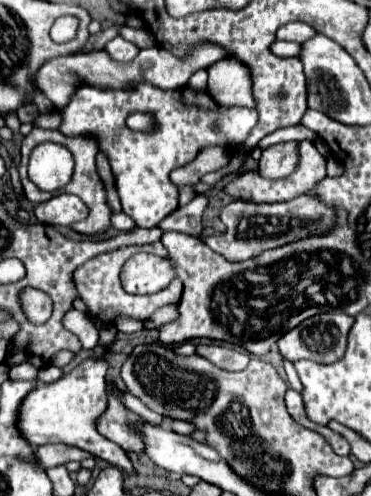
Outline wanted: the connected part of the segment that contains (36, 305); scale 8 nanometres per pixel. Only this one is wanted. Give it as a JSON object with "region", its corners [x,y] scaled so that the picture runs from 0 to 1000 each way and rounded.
{"region":[[[70,581],[54,593],[54,609],[65,635],[81,651],[113,655],[140,635],[140,607],[135,599],[100,583]]]}

